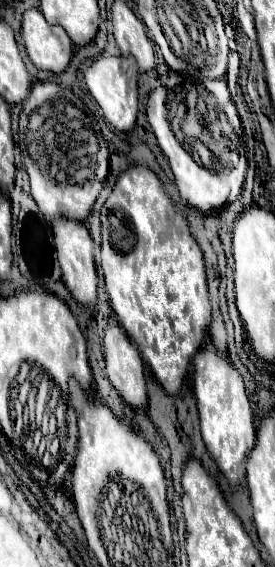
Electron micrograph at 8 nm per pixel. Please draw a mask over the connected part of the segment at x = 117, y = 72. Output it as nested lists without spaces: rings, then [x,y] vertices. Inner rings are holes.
[[[99,57],[85,71],[85,85],[89,93],[99,103],[105,119],[123,133],[129,133],[137,121],[137,77],[139,71],[131,57]]]

